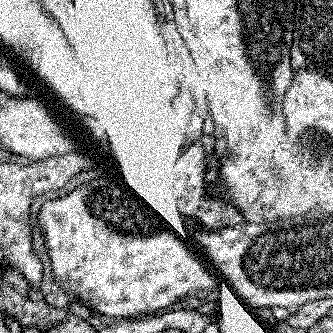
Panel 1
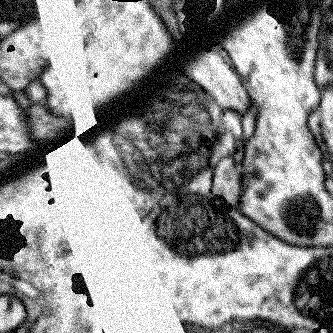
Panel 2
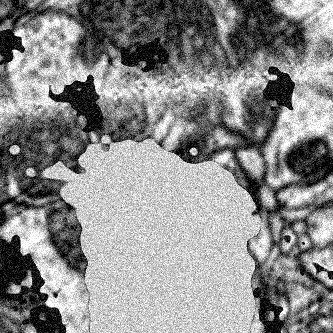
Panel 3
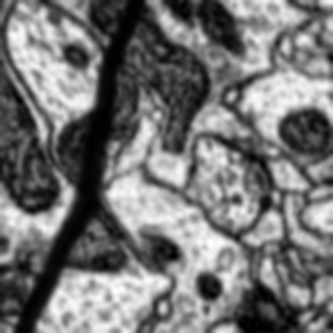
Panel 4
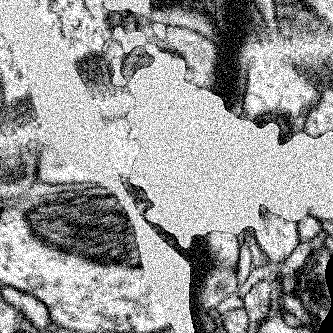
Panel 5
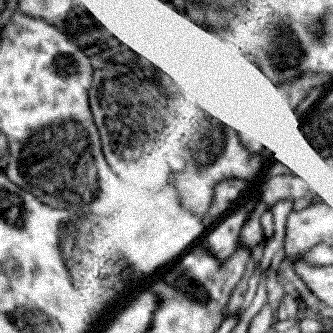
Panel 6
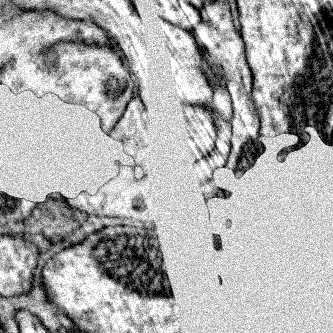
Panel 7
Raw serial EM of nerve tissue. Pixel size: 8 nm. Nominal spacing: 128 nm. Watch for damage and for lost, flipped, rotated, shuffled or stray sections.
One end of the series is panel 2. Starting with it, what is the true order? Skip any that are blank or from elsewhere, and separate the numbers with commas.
2, 1, 7, 5, 3, 6, 4

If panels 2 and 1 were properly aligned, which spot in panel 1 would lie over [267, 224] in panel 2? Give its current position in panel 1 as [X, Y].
[212, 212]

